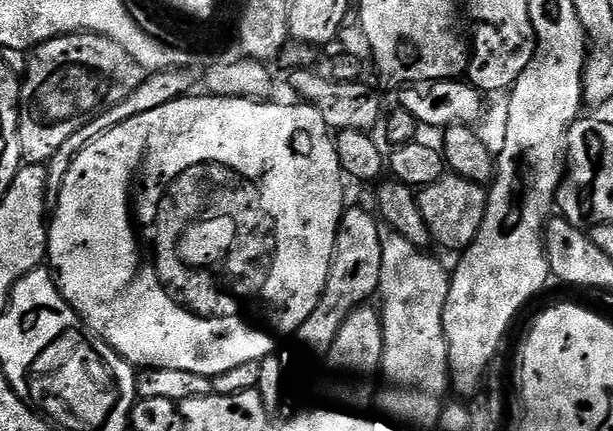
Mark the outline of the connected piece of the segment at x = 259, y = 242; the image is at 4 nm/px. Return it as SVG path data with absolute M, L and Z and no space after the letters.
M196 94L175 99L170 101L170 105L162 105L158 109L150 109L150 113L138 113L138 117L122 121L122 125L102 132L97 139L84 146L60 186L60 196L54 208L56 216L53 219L51 216L48 228L46 259L60 288L60 296L75 309L84 326L109 343L126 362L140 369L186 369L186 373L215 377L246 362L259 364L261 359L277 350L276 342L283 335L295 335L302 321L314 313L314 305L318 305L330 277L338 225L346 210L346 176L340 169L333 132L326 121L322 121L322 113L318 113L318 109L309 103L270 103L259 99Z

